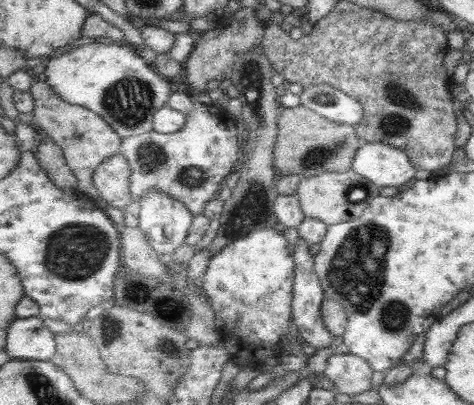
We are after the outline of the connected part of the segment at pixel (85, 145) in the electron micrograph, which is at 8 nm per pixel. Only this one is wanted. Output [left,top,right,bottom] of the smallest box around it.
[30,80,122,205]

